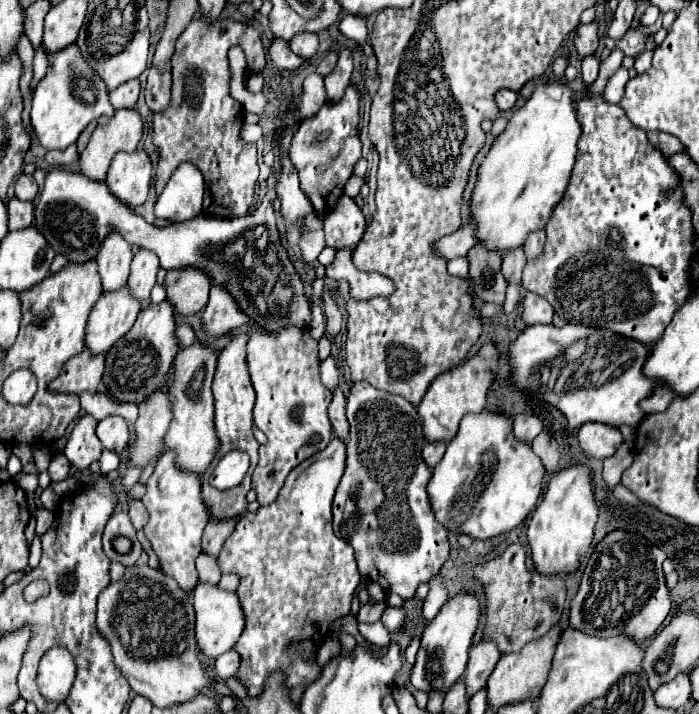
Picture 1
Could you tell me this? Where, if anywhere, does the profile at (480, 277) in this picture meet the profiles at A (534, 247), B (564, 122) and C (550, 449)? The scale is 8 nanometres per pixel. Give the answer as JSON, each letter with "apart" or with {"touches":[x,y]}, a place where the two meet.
{"A":"apart","B":{"touches":[489,248]},"C":"apart"}

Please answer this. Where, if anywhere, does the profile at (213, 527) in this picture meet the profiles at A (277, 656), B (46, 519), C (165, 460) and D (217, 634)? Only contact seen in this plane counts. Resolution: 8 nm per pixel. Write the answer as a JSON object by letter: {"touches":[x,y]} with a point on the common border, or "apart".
{"A":{"touches":[227,537]},"B":"apart","C":{"touches":[202,535]},"D":"apart"}

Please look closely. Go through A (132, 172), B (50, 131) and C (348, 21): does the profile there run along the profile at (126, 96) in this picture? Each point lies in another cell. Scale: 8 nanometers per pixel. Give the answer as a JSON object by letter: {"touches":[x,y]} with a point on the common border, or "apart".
{"A":"apart","B":{"touches":[110,101]},"C":"apart"}

